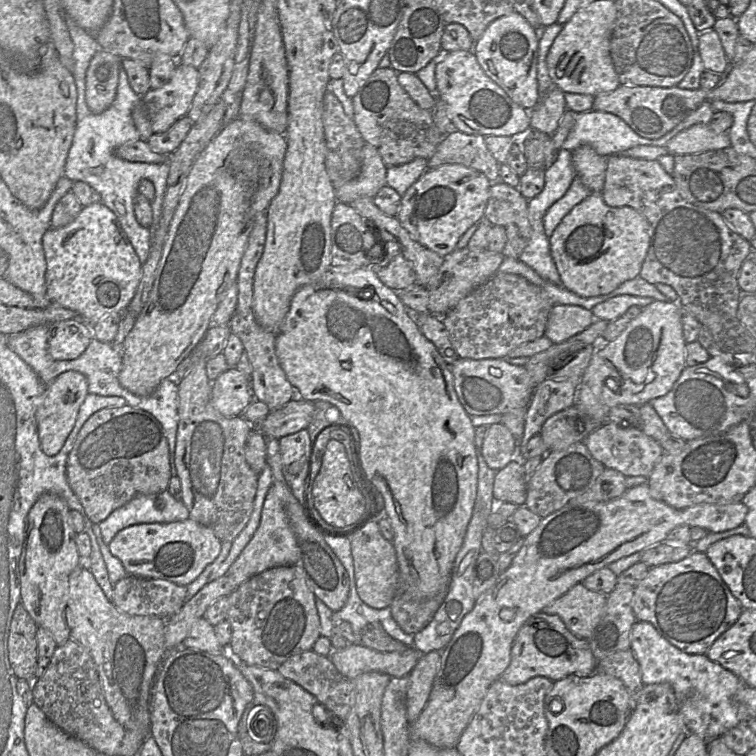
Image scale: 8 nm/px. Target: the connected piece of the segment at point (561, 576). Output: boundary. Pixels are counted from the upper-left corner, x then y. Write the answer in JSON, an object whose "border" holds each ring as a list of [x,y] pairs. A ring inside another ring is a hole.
{"border":[[[648,484],[639,485],[636,487],[628,488],[620,497],[605,501],[605,502],[595,502],[595,501],[587,501],[587,502],[578,502],[577,500],[571,500],[567,505],[565,505],[562,509],[548,515],[541,519],[538,526],[525,538],[525,542],[521,550],[515,556],[512,561],[512,564],[508,569],[502,572],[496,581],[496,583],[489,588],[484,594],[482,594],[479,598],[477,598],[473,609],[465,615],[463,618],[460,626],[455,631],[454,635],[452,636],[451,640],[445,646],[445,648],[441,651],[441,660],[439,663],[439,670],[435,676],[433,686],[429,695],[428,702],[424,709],[422,710],[421,714],[419,715],[418,719],[411,724],[411,736],[414,739],[424,740],[429,744],[438,747],[438,748],[456,748],[459,742],[460,736],[462,732],[467,727],[468,723],[470,722],[473,715],[476,713],[477,709],[479,708],[480,704],[482,703],[483,698],[486,695],[486,692],[490,685],[494,681],[496,681],[501,674],[505,671],[505,669],[510,664],[511,660],[511,649],[513,642],[516,638],[516,635],[524,622],[532,615],[541,612],[547,605],[552,603],[554,600],[565,594],[568,590],[570,590],[574,585],[582,583],[585,578],[587,578],[592,573],[596,572],[599,569],[607,567],[609,564],[630,556],[636,552],[642,552],[643,550],[660,544],[662,542],[666,542],[667,536],[674,528],[681,525],[687,525],[690,527],[701,527],[708,532],[719,533],[724,532],[726,530],[734,529],[745,522],[745,517],[748,513],[748,507],[742,502],[730,503],[730,504],[708,504],[702,503],[693,505],[683,509],[676,509],[672,506],[667,505],[666,503],[656,499],[651,492]]]}

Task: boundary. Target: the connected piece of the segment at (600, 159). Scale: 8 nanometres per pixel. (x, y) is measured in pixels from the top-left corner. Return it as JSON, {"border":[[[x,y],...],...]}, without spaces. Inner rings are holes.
{"border":[[[582,145],[572,151],[572,164],[576,177],[581,180],[590,192],[602,192],[607,157],[599,155],[588,145]]]}

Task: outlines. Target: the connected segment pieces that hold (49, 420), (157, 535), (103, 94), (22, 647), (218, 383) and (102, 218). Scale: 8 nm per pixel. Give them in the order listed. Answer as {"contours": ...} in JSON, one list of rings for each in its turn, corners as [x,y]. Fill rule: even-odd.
{"contours":[[[[75,370],[61,373],[47,386],[46,393],[35,414],[40,446],[47,456],[56,455],[64,445],[73,429],[78,410],[88,393],[86,377]]],[[[188,518],[170,523],[134,524],[120,530],[108,544],[127,575],[163,579],[187,586],[211,564],[221,551],[221,540],[214,532]]],[[[99,49],[91,59],[85,78],[85,99],[92,113],[100,114],[113,103],[121,59],[103,49]]],[[[19,603],[10,625],[9,661],[17,678],[29,682],[36,680],[38,661],[37,630],[38,625],[23,604]]],[[[235,367],[212,382],[212,405],[223,416],[241,416],[254,400],[250,379]]],[[[102,202],[83,206],[69,224],[50,227],[42,237],[46,298],[75,311],[88,325],[106,314],[123,313],[142,275],[142,264],[115,213]]]]}

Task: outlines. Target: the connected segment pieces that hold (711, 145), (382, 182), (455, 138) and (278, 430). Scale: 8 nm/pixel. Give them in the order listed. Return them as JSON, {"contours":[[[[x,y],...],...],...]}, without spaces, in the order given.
{"contours":[[[[695,124],[673,137],[665,146],[673,156],[731,147],[727,132],[718,133],[708,124]]],[[[365,143],[362,148],[362,163],[359,175],[335,189],[337,202],[351,204],[355,200],[368,197],[374,198],[379,190],[387,185],[387,166],[378,150]]],[[[456,129],[445,135],[433,156],[428,159],[427,169],[435,169],[444,164],[461,164],[483,173],[491,183],[502,182],[498,181],[500,164],[487,148],[485,137],[482,135],[470,135]]],[[[290,400],[284,407],[271,411],[256,427],[266,438],[281,439],[307,429],[315,411],[315,404],[311,401]]]]}

